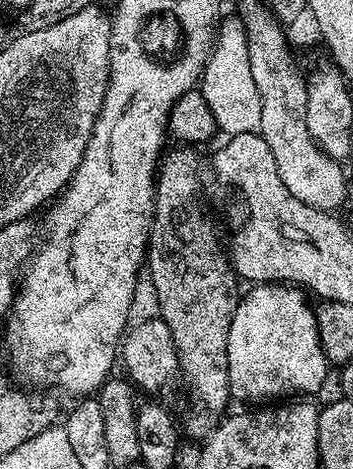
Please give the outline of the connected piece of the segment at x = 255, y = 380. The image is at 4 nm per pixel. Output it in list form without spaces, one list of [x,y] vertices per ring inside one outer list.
[[[262,284],[254,285],[249,291],[251,291],[246,297],[245,295],[238,301],[235,314],[232,316],[231,329],[228,331],[227,340],[227,360],[228,360],[228,382],[230,395],[237,401],[237,399],[243,402],[269,402],[271,398],[277,398],[279,396],[285,396],[281,398],[287,398],[289,394],[315,394],[318,389],[321,388],[323,382],[329,375],[329,363],[325,357],[325,352],[322,350],[321,339],[318,336],[317,315],[313,306],[309,306],[305,296],[306,293],[298,287],[286,284]]]

